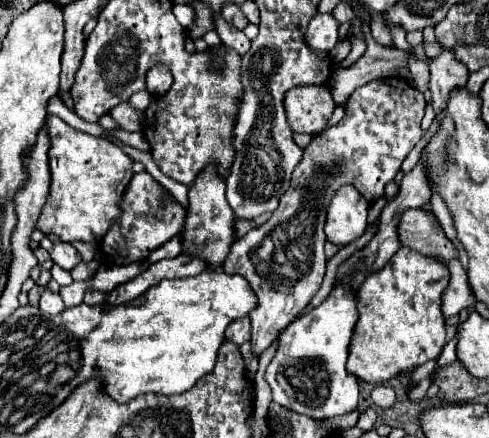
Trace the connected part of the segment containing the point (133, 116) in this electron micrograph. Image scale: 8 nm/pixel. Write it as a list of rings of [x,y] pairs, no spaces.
[[[127,102],[115,106],[109,114],[111,114],[111,118],[115,120],[115,124],[117,124],[119,128],[127,130],[127,132],[135,132],[135,130],[141,130],[141,128],[143,128],[143,112],[133,110]]]

